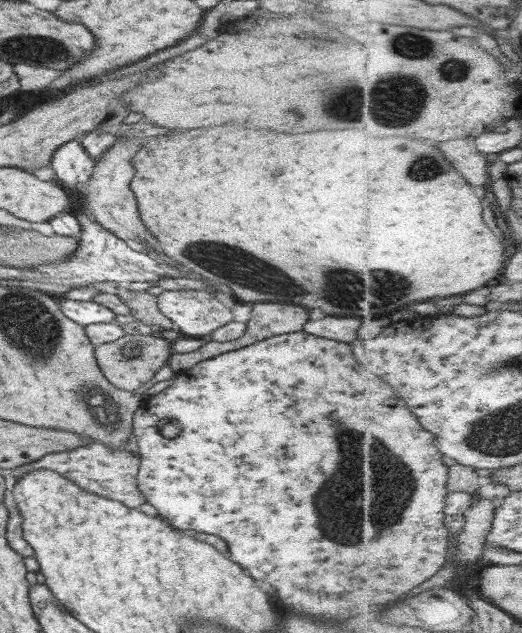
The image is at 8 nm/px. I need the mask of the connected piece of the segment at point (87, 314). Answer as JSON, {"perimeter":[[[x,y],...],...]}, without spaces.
{"perimeter":[[[65,299],[60,303],[62,312],[76,324],[86,326],[94,323],[109,323],[115,320],[116,314],[107,307],[89,301]]]}

